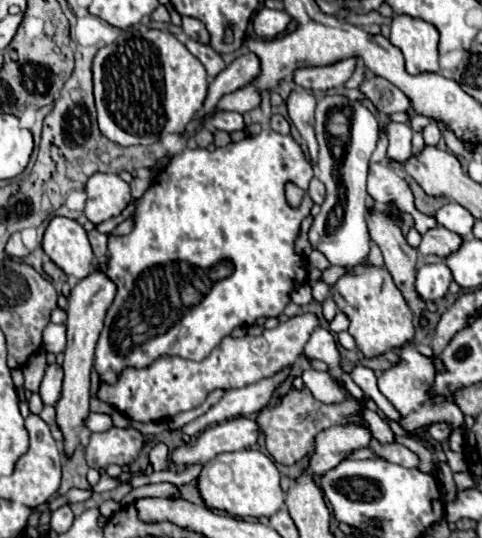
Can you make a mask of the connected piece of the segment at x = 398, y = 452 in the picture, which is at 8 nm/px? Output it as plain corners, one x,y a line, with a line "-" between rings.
372,439
370,449
372,449
378,457
388,459
388,461
398,463
398,465
404,465
404,467
418,467
418,465
420,465
420,457
418,457
416,453
412,453
408,447
398,445
398,443
380,445
376,439

